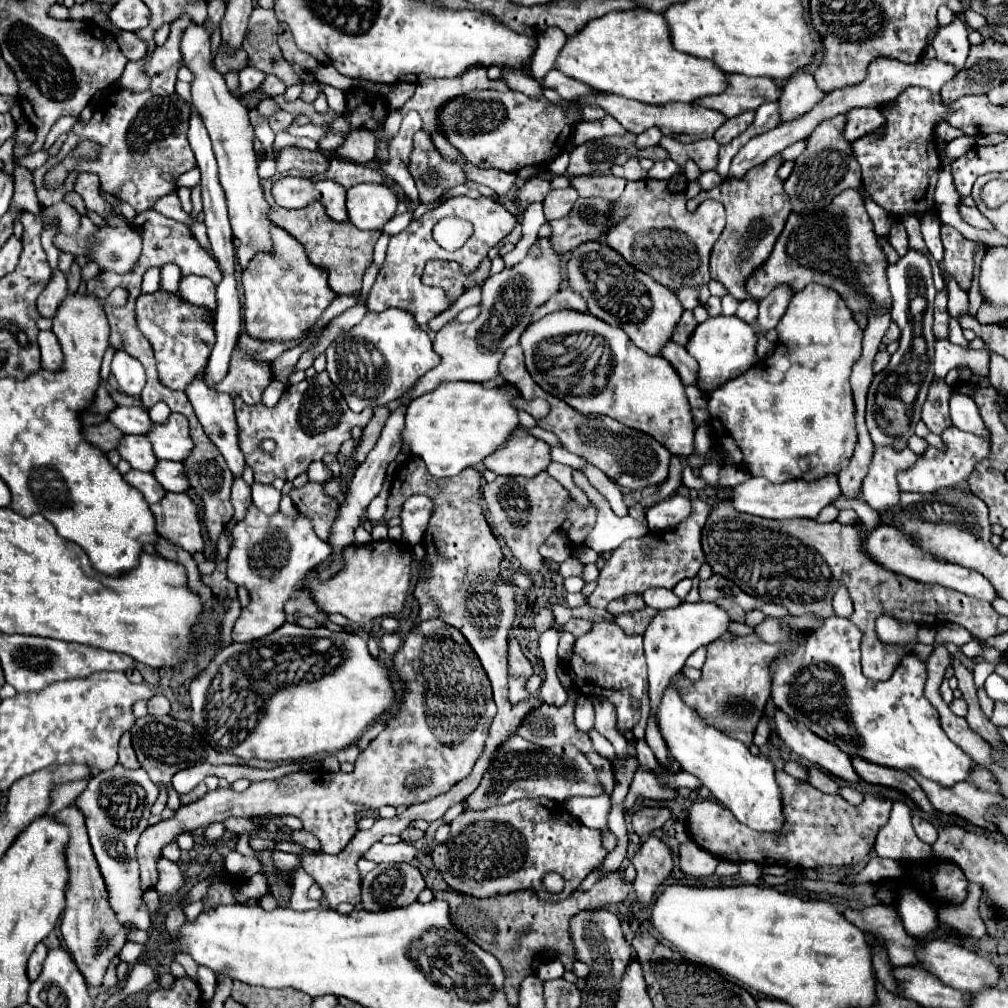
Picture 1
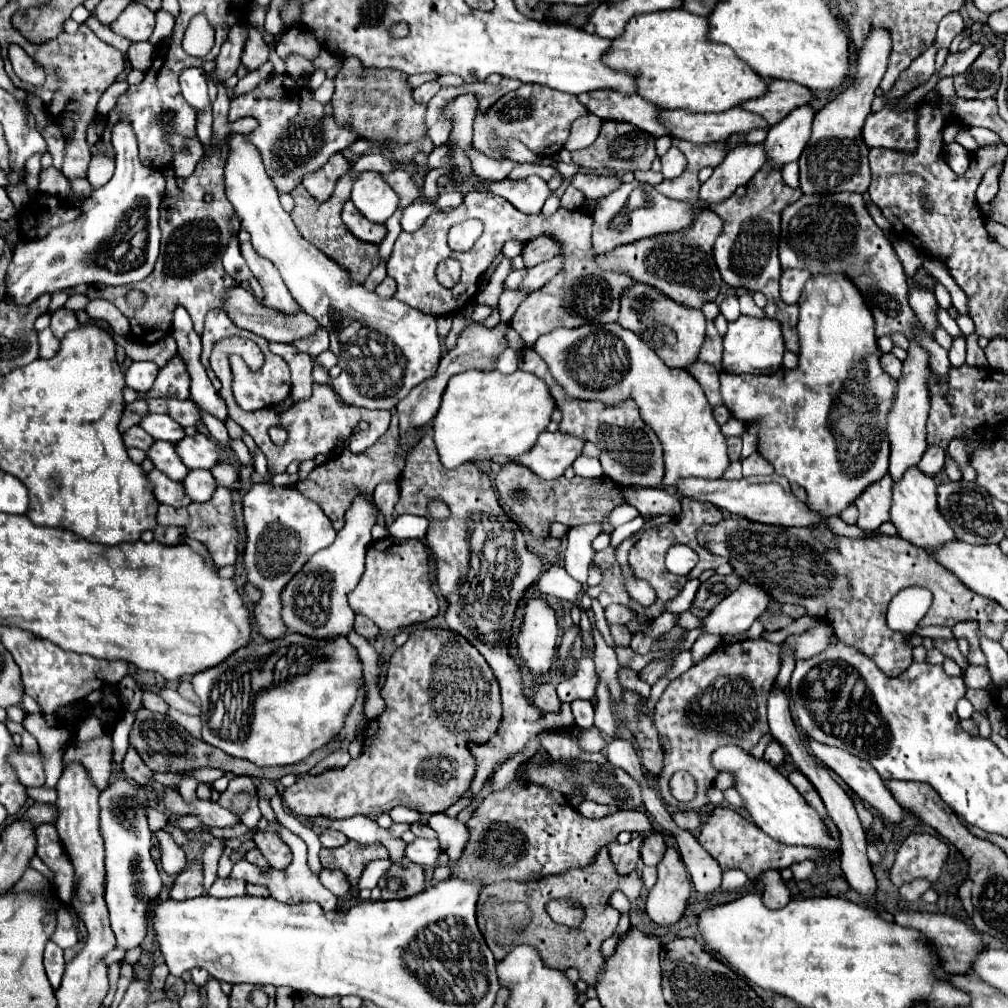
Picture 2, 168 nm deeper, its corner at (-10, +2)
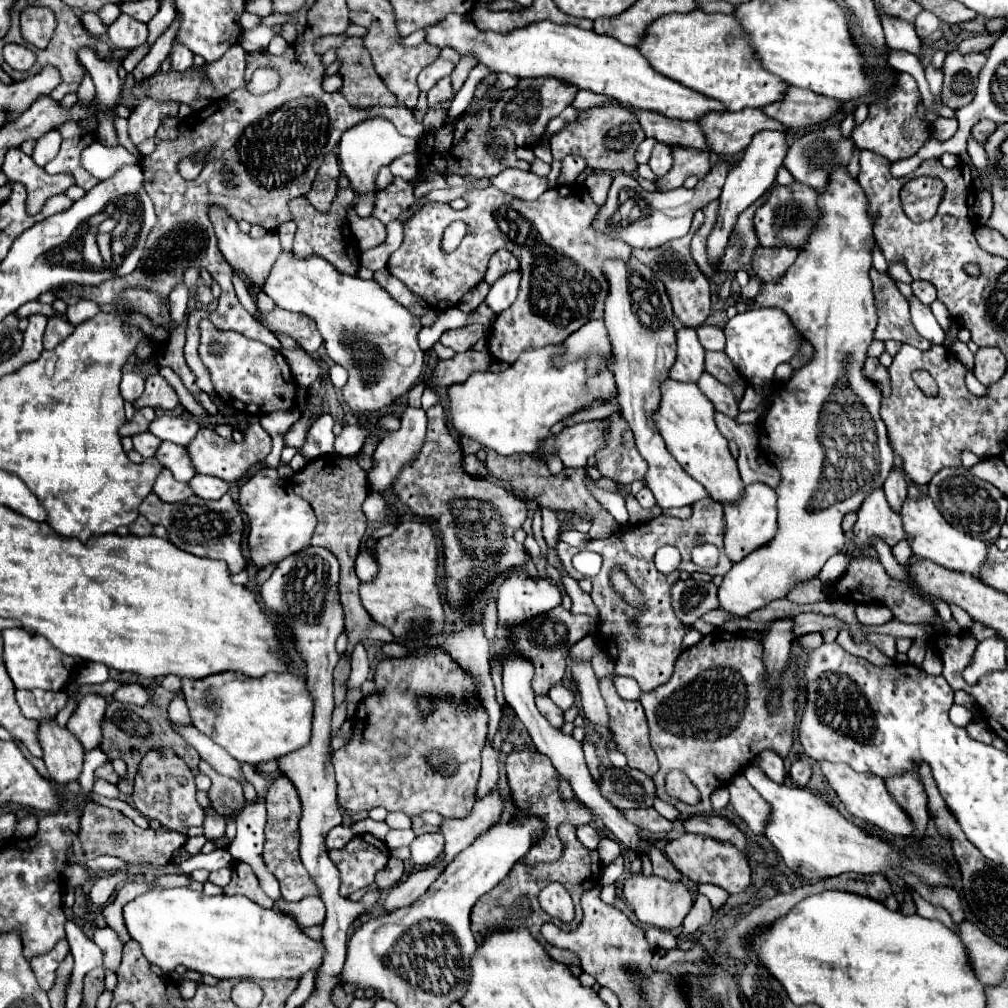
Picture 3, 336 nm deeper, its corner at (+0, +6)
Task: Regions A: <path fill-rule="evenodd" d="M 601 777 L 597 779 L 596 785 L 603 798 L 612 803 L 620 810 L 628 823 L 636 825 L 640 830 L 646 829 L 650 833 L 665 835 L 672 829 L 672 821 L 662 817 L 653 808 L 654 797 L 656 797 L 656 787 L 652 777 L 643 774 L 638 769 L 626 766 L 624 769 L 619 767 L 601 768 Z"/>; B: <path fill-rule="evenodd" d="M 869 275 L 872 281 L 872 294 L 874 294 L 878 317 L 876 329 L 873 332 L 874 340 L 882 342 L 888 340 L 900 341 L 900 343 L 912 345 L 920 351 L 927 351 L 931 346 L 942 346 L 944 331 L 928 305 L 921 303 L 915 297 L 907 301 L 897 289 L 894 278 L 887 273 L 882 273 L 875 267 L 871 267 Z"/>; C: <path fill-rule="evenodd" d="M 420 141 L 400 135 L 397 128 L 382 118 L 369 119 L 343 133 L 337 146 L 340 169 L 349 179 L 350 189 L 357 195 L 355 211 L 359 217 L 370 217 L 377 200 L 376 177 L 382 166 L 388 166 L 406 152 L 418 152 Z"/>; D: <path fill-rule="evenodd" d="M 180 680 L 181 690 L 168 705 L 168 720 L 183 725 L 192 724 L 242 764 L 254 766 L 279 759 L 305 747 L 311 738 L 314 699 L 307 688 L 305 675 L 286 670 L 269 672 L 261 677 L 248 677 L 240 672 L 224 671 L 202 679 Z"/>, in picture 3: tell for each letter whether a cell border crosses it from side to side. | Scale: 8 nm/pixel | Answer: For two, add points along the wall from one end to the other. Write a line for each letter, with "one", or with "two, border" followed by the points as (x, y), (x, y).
A: two, border (652, 806), (636, 808), (620, 810)
B: two, border (909, 301), (909, 314), (914, 328), (932, 345)
C: one
D: two, border (181, 689), (186, 706), (191, 723)

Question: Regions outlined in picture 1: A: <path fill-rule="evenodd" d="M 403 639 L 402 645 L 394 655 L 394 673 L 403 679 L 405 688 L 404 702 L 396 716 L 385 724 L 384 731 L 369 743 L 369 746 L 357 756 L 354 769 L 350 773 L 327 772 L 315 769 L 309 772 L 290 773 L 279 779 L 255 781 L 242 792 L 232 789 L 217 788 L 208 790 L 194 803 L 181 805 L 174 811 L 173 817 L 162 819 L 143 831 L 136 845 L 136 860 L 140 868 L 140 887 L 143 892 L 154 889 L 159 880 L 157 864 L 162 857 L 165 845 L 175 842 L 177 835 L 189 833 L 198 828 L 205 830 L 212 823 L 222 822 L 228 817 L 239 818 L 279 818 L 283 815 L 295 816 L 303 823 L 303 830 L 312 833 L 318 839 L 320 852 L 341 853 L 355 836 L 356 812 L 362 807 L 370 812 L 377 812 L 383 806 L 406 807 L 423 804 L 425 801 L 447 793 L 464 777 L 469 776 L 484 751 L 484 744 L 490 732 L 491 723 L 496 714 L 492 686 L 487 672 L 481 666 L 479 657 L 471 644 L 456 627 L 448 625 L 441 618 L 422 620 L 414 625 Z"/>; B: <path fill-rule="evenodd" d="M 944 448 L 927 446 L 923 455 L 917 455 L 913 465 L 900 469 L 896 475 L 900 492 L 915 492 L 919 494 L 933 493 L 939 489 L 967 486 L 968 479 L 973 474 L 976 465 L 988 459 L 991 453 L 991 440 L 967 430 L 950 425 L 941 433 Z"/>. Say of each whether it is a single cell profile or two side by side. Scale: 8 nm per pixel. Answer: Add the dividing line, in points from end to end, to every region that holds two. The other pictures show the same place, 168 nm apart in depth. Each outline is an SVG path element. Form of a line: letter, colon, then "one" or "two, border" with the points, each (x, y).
A: one
B: one

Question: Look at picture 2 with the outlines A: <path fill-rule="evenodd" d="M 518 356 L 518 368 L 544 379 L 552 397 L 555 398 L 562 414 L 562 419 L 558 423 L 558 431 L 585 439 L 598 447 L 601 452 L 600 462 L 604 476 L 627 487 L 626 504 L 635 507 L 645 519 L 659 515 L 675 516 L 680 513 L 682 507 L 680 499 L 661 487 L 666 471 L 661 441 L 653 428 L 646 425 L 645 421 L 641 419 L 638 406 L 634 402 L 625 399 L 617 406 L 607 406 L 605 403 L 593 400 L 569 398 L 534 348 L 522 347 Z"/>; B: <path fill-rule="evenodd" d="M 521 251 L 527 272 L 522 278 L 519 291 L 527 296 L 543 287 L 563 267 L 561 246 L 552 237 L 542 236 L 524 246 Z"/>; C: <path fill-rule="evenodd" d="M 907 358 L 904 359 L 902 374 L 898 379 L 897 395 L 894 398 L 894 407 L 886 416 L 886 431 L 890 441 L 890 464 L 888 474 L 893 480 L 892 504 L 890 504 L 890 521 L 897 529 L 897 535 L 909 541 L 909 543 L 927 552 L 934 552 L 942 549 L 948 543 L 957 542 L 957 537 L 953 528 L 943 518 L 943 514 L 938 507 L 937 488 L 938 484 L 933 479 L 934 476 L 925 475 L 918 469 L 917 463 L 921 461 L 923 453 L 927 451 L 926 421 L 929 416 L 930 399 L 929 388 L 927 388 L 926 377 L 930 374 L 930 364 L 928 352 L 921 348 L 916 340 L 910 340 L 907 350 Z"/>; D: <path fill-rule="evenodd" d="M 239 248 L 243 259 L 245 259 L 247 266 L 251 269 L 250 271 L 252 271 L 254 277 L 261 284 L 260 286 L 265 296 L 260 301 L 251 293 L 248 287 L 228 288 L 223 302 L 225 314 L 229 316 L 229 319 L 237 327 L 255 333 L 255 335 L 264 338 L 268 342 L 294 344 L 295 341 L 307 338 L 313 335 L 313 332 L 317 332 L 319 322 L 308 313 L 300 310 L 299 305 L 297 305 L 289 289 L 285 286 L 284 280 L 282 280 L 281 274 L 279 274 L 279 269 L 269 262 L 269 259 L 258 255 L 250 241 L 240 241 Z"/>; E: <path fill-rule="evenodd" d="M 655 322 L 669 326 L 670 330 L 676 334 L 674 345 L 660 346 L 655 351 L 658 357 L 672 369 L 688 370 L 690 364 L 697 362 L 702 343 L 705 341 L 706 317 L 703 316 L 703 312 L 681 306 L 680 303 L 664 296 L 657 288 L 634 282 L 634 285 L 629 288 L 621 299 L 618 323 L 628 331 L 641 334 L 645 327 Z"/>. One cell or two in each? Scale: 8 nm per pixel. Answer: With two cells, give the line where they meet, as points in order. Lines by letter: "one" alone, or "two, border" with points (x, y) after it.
A: two, border (627, 487), (644, 487), (660, 487)
B: two, border (559, 256), (553, 256), (527, 268)
C: two, border (916, 466), (911, 466), (894, 483)
D: two, border (260, 301), (283, 313), (300, 310)
E: one

